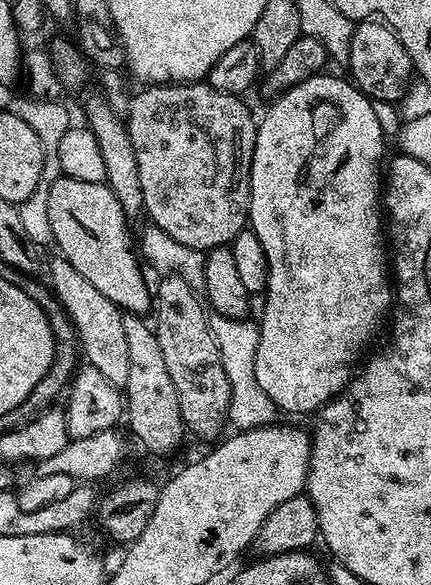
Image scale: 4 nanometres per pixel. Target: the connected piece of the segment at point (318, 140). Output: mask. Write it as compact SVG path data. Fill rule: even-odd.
M317 73L311 75L306 81L302 81L290 89L286 89L281 95L275 96L275 98L269 102L272 104L269 105L268 112L262 117L259 116L258 119L256 144L254 145L254 157L252 158L252 172L250 173L250 205L248 206L248 221L251 231L258 237L258 241L262 245L262 253L266 257L266 265L268 266L268 286L264 291L266 313L264 313L262 318L258 320L260 336L258 337L258 353L254 357L254 377L258 377L258 385L262 385L262 393L266 393L266 397L270 397L270 401L274 401L274 405L281 412L289 411L292 415L309 414L308 416L311 416L313 413L319 411L325 403L329 403L330 400L336 398L336 396L348 386L354 374L354 366L352 367L352 362L354 362L356 358L358 358L357 360L361 358L360 350L371 341L372 334L376 331L376 326L378 326L383 319L385 322L386 316L389 314L390 308L394 303L394 291L390 286L390 259L386 254L386 235L382 230L382 211L378 206L382 199L382 163L380 167L380 158L384 155L384 127L380 124L379 117L376 116L375 109L377 110L377 108L374 106L373 100L369 99L367 95L361 93L355 83L349 81L347 78L344 78L345 80L339 79L336 75L328 74L329 73Z

